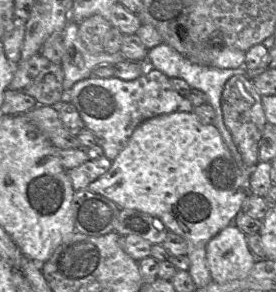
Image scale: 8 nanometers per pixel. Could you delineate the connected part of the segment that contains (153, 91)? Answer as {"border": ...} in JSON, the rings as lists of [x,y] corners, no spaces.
{"border":[[[146,68],[141,76],[131,81],[115,76],[90,76],[76,82],[66,92],[65,99],[76,107],[85,127],[95,134],[97,144],[112,162],[127,145],[135,128],[143,121],[172,112],[192,112],[194,108],[187,98],[172,87],[169,78],[154,68]]]}

